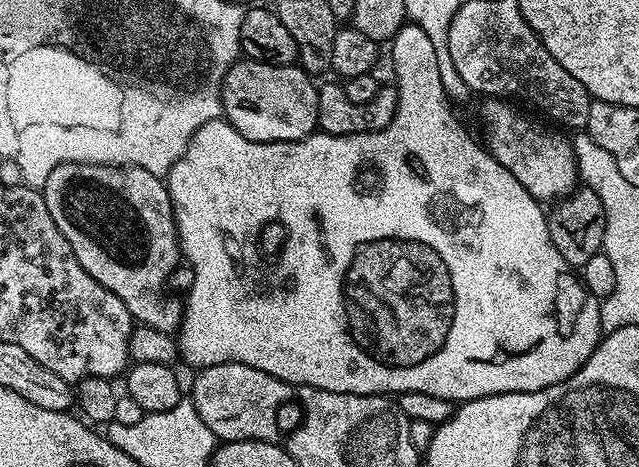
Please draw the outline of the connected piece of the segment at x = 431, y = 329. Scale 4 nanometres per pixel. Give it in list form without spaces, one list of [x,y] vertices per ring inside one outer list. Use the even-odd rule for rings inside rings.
[[[408,24],[397,31],[397,35],[389,42],[391,48],[391,65],[395,68],[395,89],[399,92],[399,98],[395,101],[395,114],[387,126],[377,127],[371,133],[354,133],[353,135],[333,135],[316,131],[310,133],[300,141],[270,141],[261,143],[253,139],[245,139],[227,120],[220,119],[205,123],[193,135],[189,147],[183,152],[183,157],[177,159],[177,163],[165,175],[165,184],[171,196],[171,206],[175,212],[175,229],[179,233],[179,251],[184,262],[191,264],[191,273],[195,278],[191,281],[191,290],[185,296],[183,306],[183,320],[181,332],[177,337],[177,344],[181,354],[181,361],[187,365],[195,365],[196,370],[208,369],[221,363],[236,361],[245,363],[249,367],[257,367],[257,371],[265,371],[265,375],[273,375],[281,379],[286,385],[298,387],[308,385],[314,389],[325,391],[337,391],[338,393],[378,393],[380,395],[398,395],[409,391],[425,391],[425,395],[437,395],[441,399],[452,403],[476,401],[482,397],[492,397],[502,393],[532,393],[541,391],[545,387],[553,387],[565,379],[569,379],[580,367],[593,355],[593,351],[599,346],[601,330],[599,328],[600,298],[594,297],[583,287],[582,280],[577,276],[576,270],[568,265],[565,259],[561,259],[561,251],[553,247],[553,239],[549,235],[547,226],[548,214],[544,206],[535,200],[521,183],[508,169],[501,167],[497,159],[488,153],[482,144],[479,145],[471,138],[471,133],[455,118],[452,102],[446,95],[441,85],[440,72],[437,69],[437,56],[431,39],[418,25],[410,27]]]

